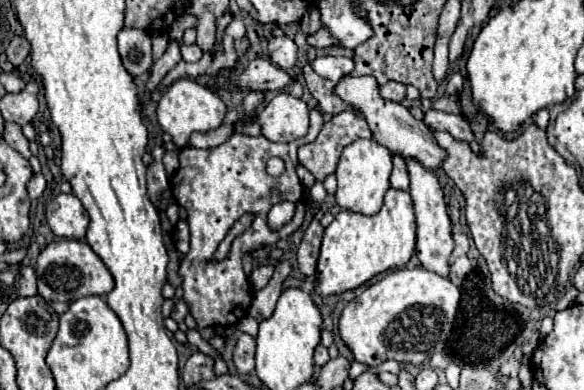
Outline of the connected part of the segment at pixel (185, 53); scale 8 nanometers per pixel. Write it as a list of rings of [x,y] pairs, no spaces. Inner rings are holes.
[[[180,43],[180,49],[182,49],[182,59],[188,61],[188,63],[200,61],[200,57],[202,57],[202,49],[200,47],[186,47],[184,43]]]

